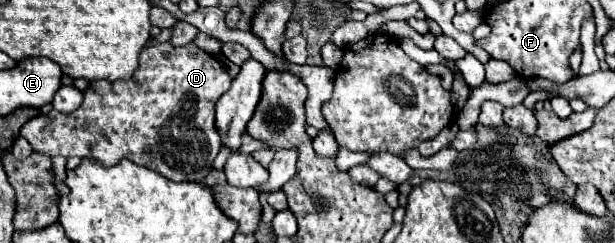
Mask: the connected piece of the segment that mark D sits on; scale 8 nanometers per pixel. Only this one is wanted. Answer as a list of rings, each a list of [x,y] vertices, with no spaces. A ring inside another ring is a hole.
[[[163,42],[163,44],[157,44],[157,46],[149,46],[141,52],[139,56],[139,68],[133,72],[133,78],[129,80],[117,80],[115,84],[107,82],[107,80],[97,80],[97,82],[91,82],[89,88],[85,90],[85,100],[83,104],[73,112],[73,114],[61,114],[57,110],[51,110],[49,114],[39,114],[35,116],[33,120],[29,120],[23,128],[21,128],[21,136],[27,138],[27,142],[31,144],[31,148],[39,154],[45,154],[49,158],[53,156],[77,156],[77,158],[91,158],[91,160],[99,160],[101,164],[105,166],[115,166],[119,160],[127,158],[131,162],[135,162],[137,166],[145,166],[145,168],[151,168],[159,174],[163,174],[165,178],[173,180],[173,182],[201,182],[213,168],[213,160],[217,158],[219,150],[221,150],[221,140],[219,140],[219,134],[217,134],[217,128],[215,128],[215,102],[217,98],[229,90],[231,86],[231,78],[229,74],[225,72],[225,68],[221,66],[221,62],[217,58],[213,58],[211,54],[203,52],[201,48],[197,48],[195,44],[185,44],[185,46],[171,46],[169,42]]]

